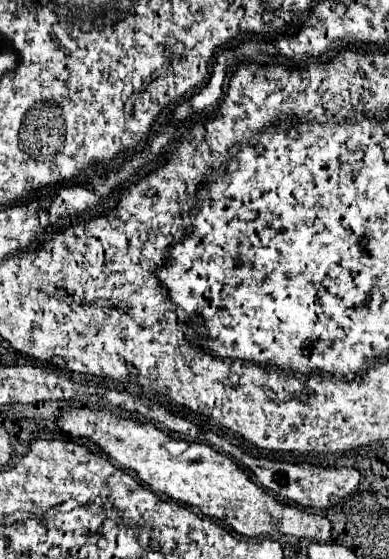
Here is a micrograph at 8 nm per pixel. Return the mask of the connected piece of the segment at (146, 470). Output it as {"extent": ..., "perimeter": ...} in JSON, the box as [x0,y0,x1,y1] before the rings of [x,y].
{"extent":[58,408,332,542],"perimeter":[[[66,408],[58,418],[58,426],[72,434],[92,440],[104,454],[110,454],[110,460],[118,462],[120,468],[134,470],[142,482],[152,490],[162,492],[178,502],[198,508],[202,514],[226,522],[234,532],[258,538],[274,532],[310,538],[314,542],[326,542],[332,538],[332,522],[324,516],[310,514],[298,506],[284,504],[256,486],[242,468],[238,468],[230,458],[218,454],[208,444],[190,442],[186,452],[170,454],[166,444],[170,436],[158,430],[154,424],[138,424],[132,420],[118,418],[110,412],[84,410],[84,408]]]}

